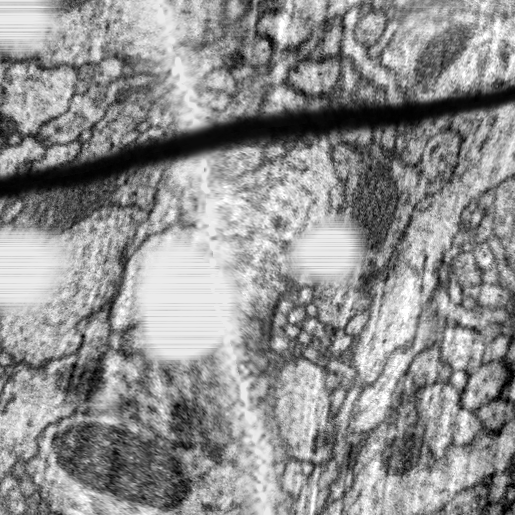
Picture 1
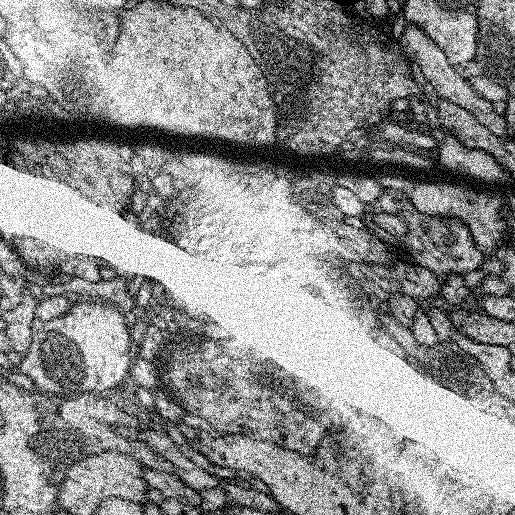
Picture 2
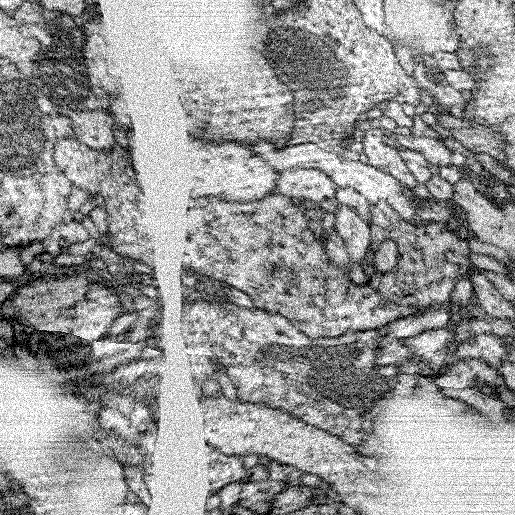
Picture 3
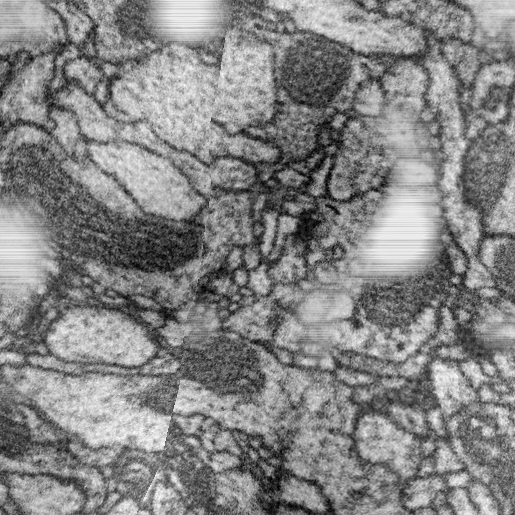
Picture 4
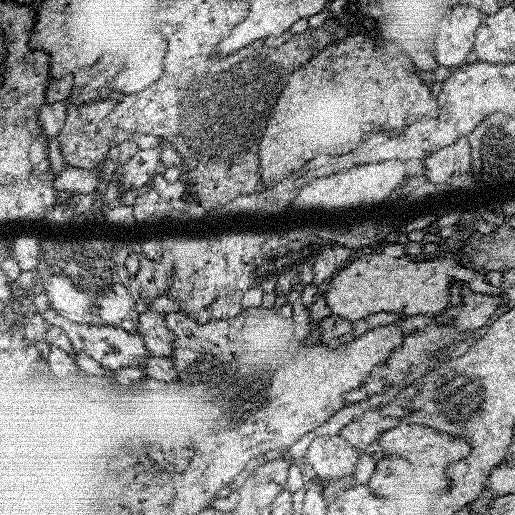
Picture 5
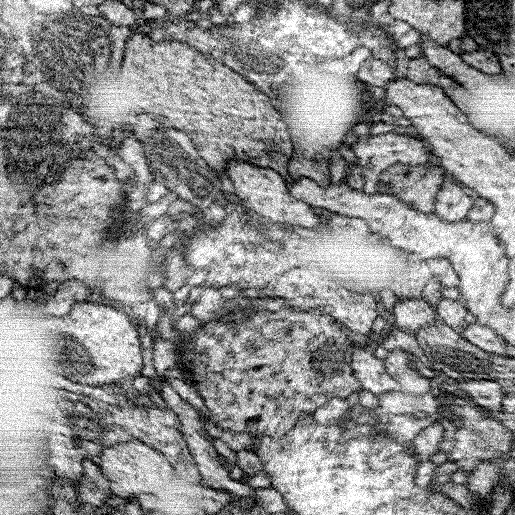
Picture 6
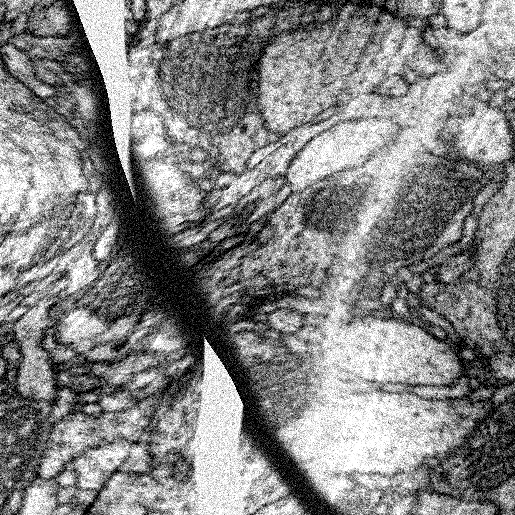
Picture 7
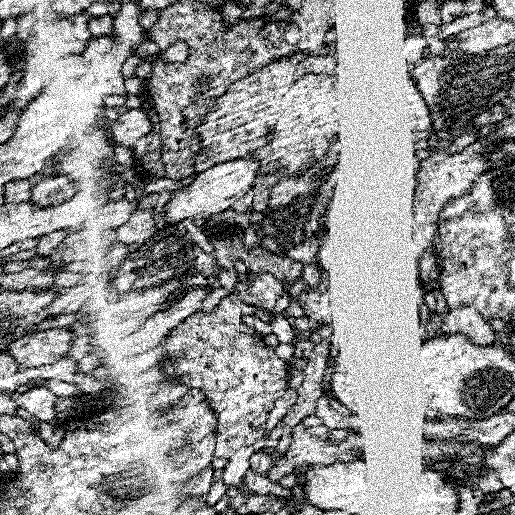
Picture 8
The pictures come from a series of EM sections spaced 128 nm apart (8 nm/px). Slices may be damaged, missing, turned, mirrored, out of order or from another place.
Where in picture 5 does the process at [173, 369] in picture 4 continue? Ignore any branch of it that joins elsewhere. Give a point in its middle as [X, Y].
[332, 333]

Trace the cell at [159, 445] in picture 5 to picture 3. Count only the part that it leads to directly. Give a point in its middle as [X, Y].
[346, 387]

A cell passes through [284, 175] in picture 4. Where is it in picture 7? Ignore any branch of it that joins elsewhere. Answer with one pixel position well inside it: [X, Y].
[194, 236]

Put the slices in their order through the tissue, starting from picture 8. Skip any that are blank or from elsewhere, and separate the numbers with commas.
8, 6, 2, 3, 1, 5, 7, 4

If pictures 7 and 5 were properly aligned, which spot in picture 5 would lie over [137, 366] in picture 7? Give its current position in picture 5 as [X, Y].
[116, 365]

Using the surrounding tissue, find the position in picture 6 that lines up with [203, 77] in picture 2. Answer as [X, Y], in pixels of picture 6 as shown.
[201, 90]

